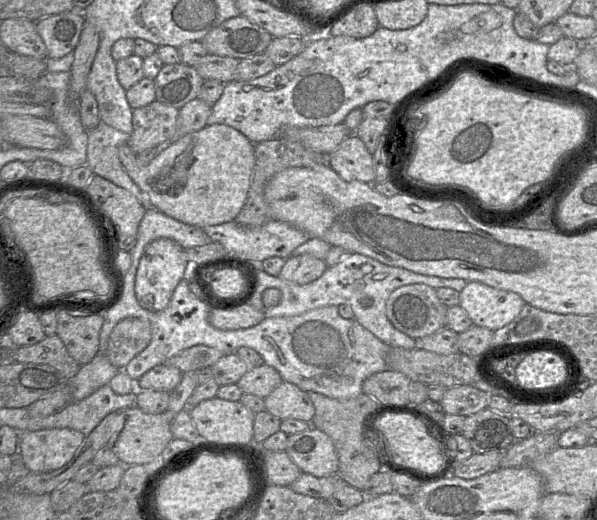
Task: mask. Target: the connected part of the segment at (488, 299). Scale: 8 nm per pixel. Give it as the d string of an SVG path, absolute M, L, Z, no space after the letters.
M468 282L460 292L459 306L465 310L475 326L496 331L518 316L525 305L523 298L512 291L496 289L480 282Z

